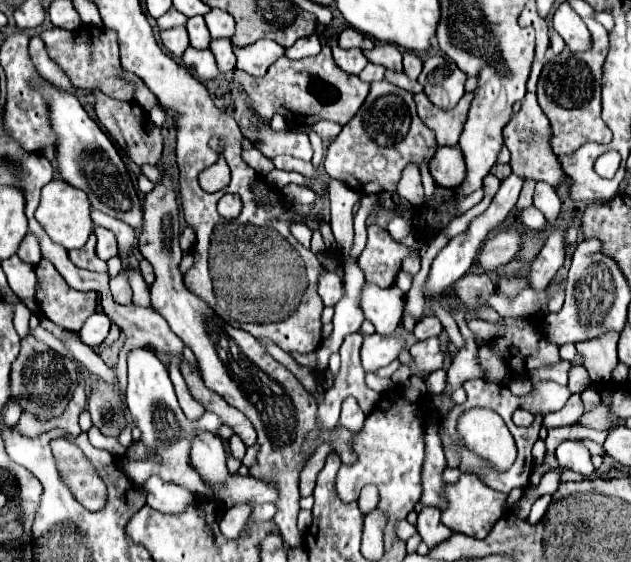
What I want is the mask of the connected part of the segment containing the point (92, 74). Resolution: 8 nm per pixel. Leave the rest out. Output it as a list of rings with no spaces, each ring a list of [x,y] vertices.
[[[82,26],[78,30],[60,30],[52,28],[40,34],[40,38],[46,44],[46,50],[50,58],[66,72],[70,82],[80,90],[94,90],[100,88],[106,96],[118,98],[118,100],[132,100],[134,86],[124,82],[120,78],[120,54],[116,44],[116,34],[106,28],[94,28],[94,26]]]

